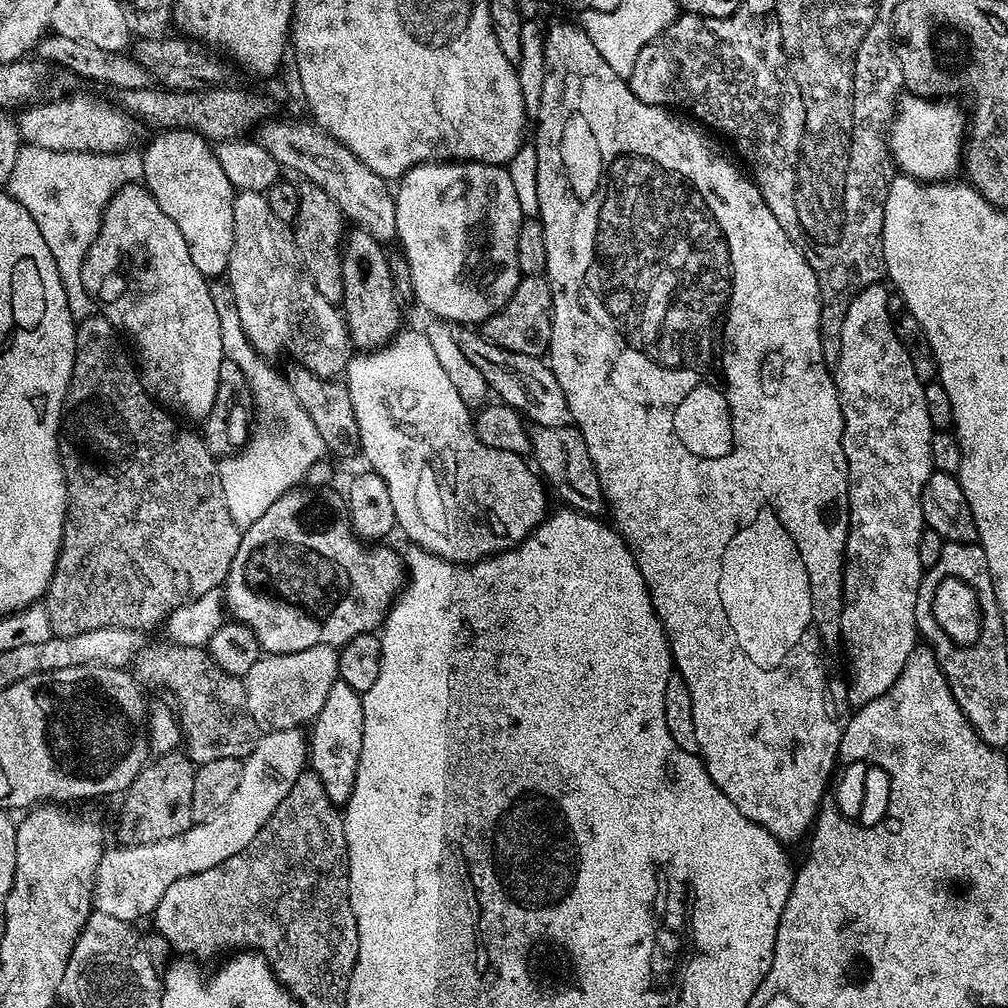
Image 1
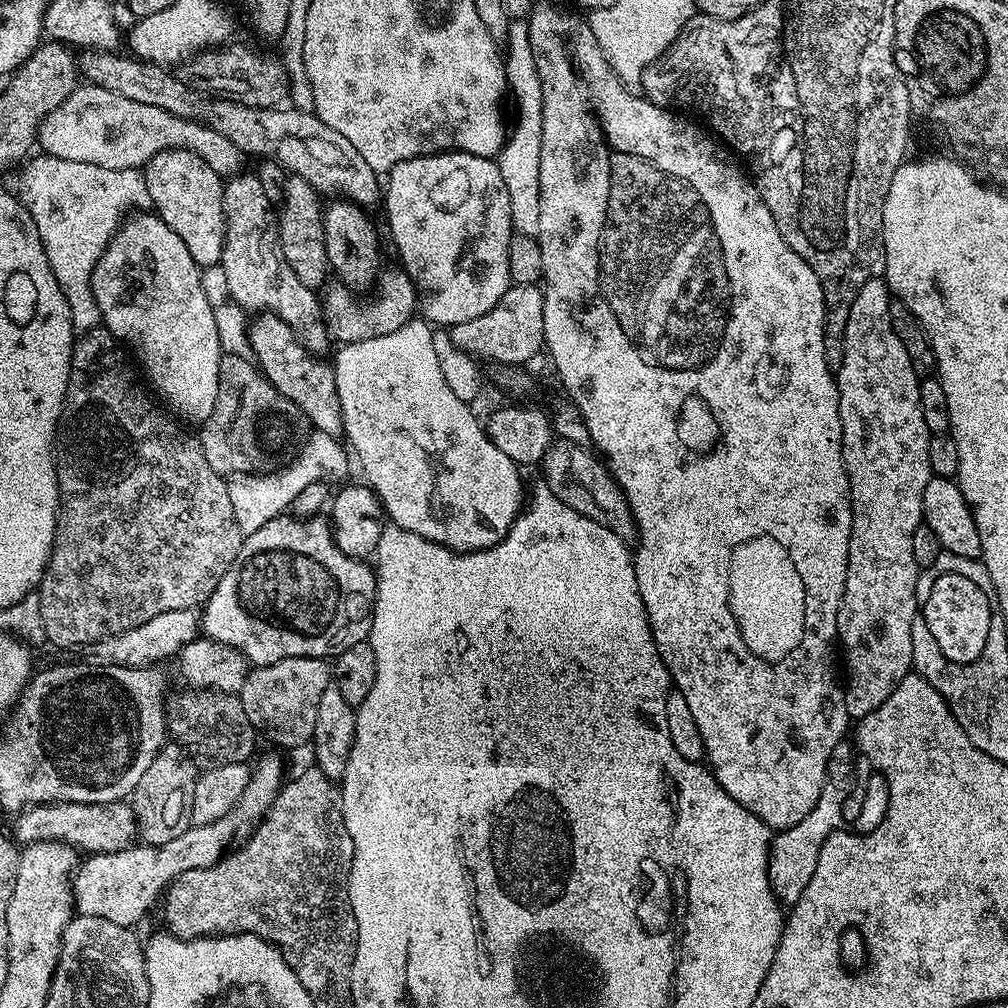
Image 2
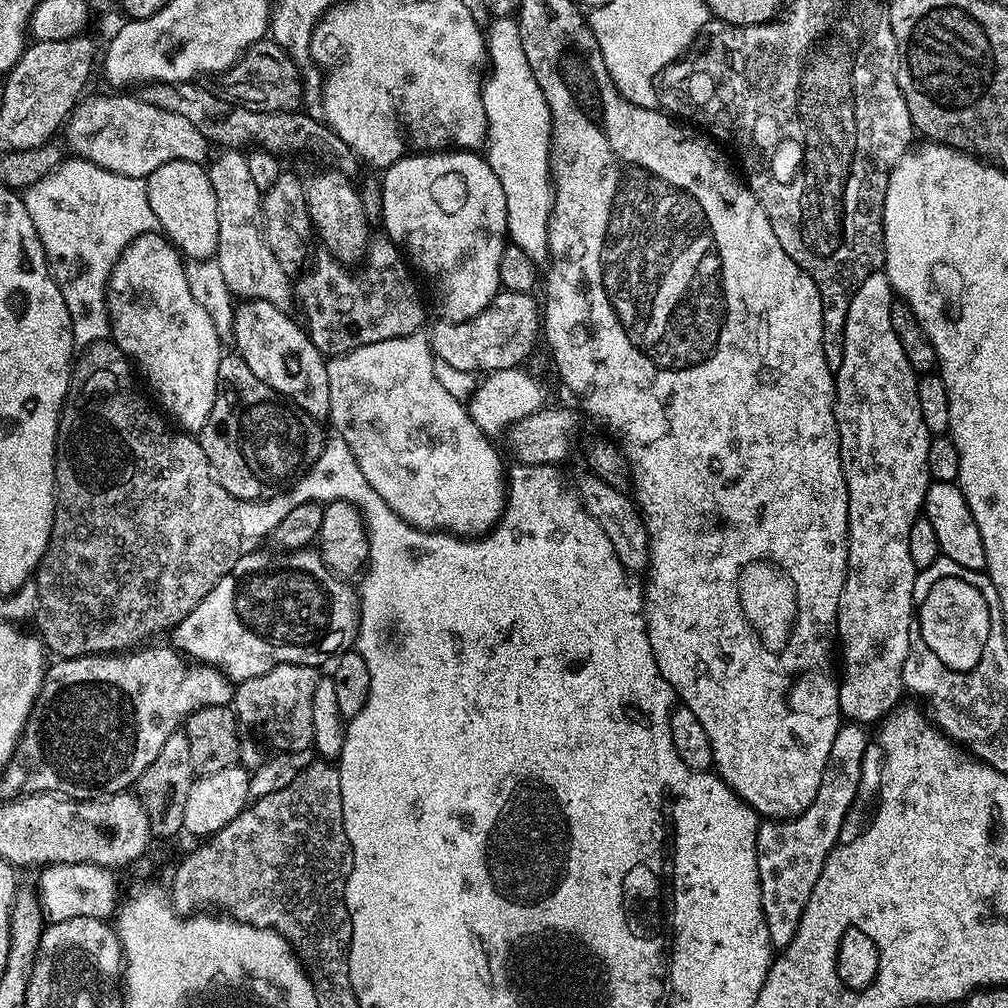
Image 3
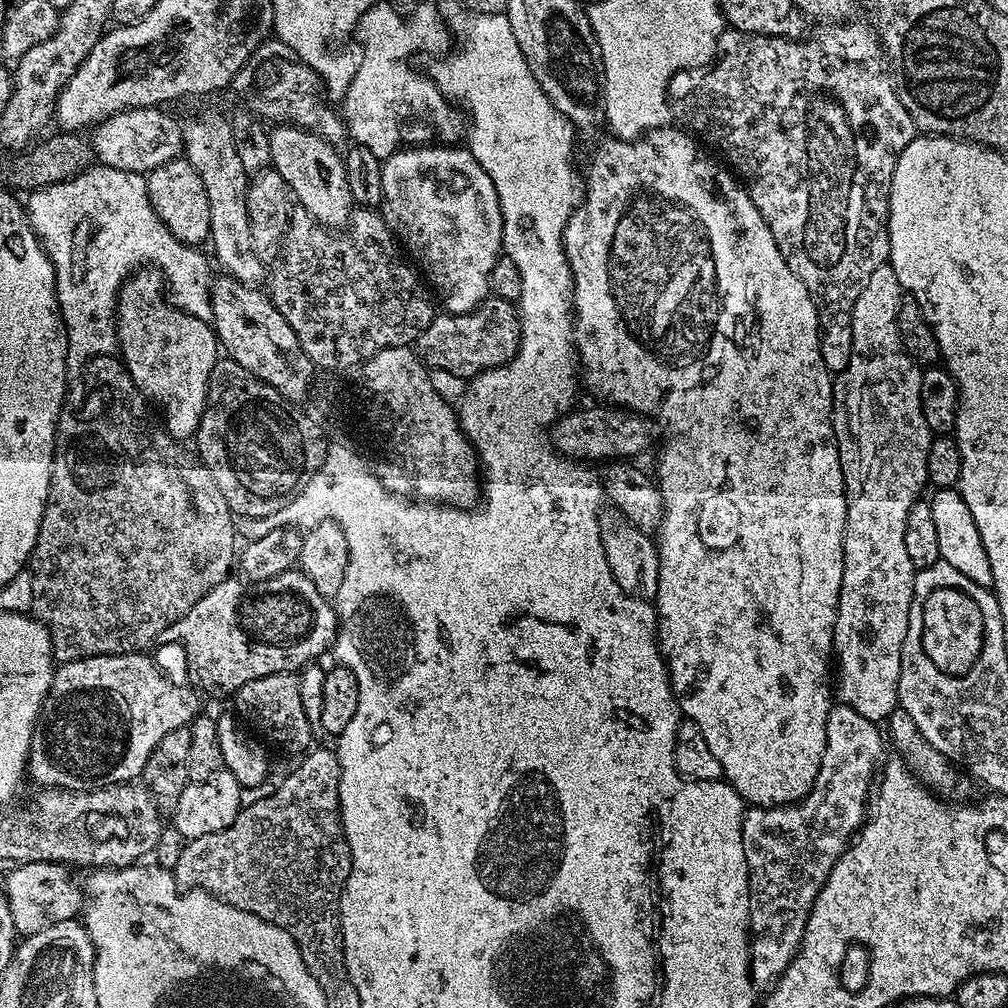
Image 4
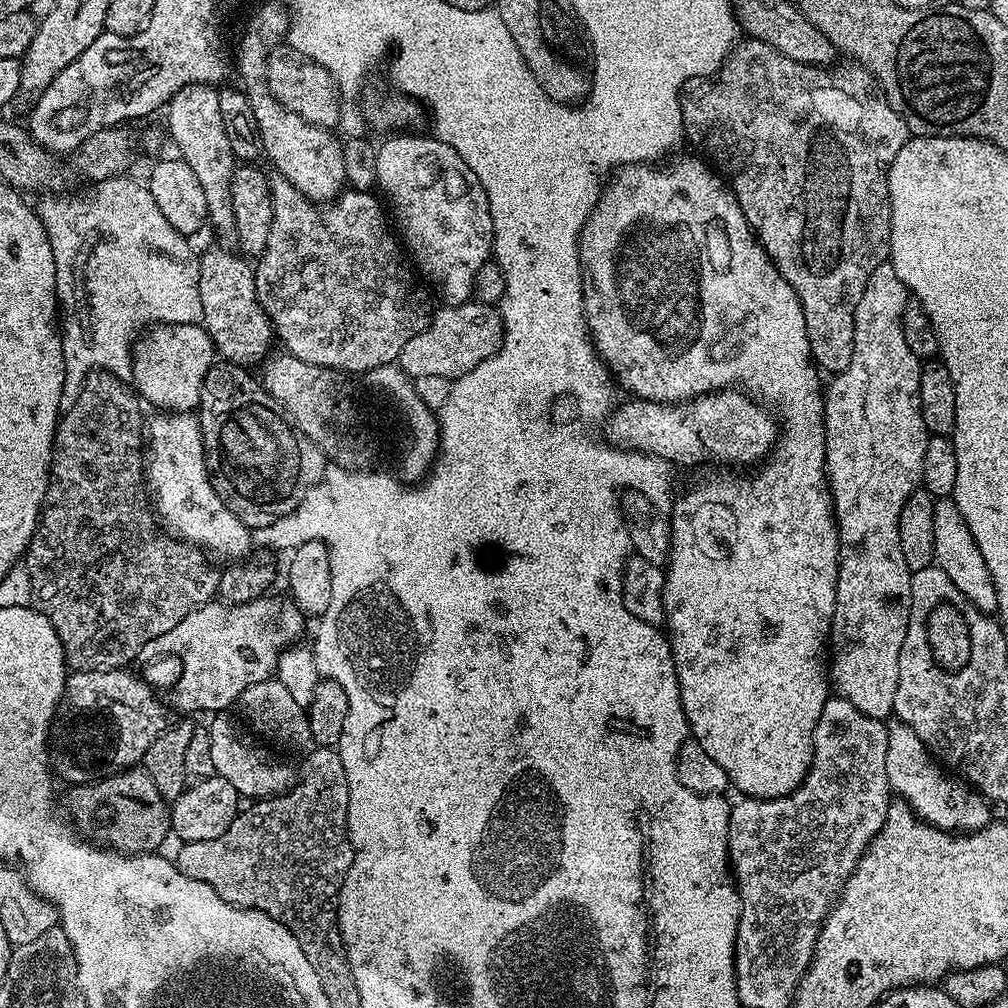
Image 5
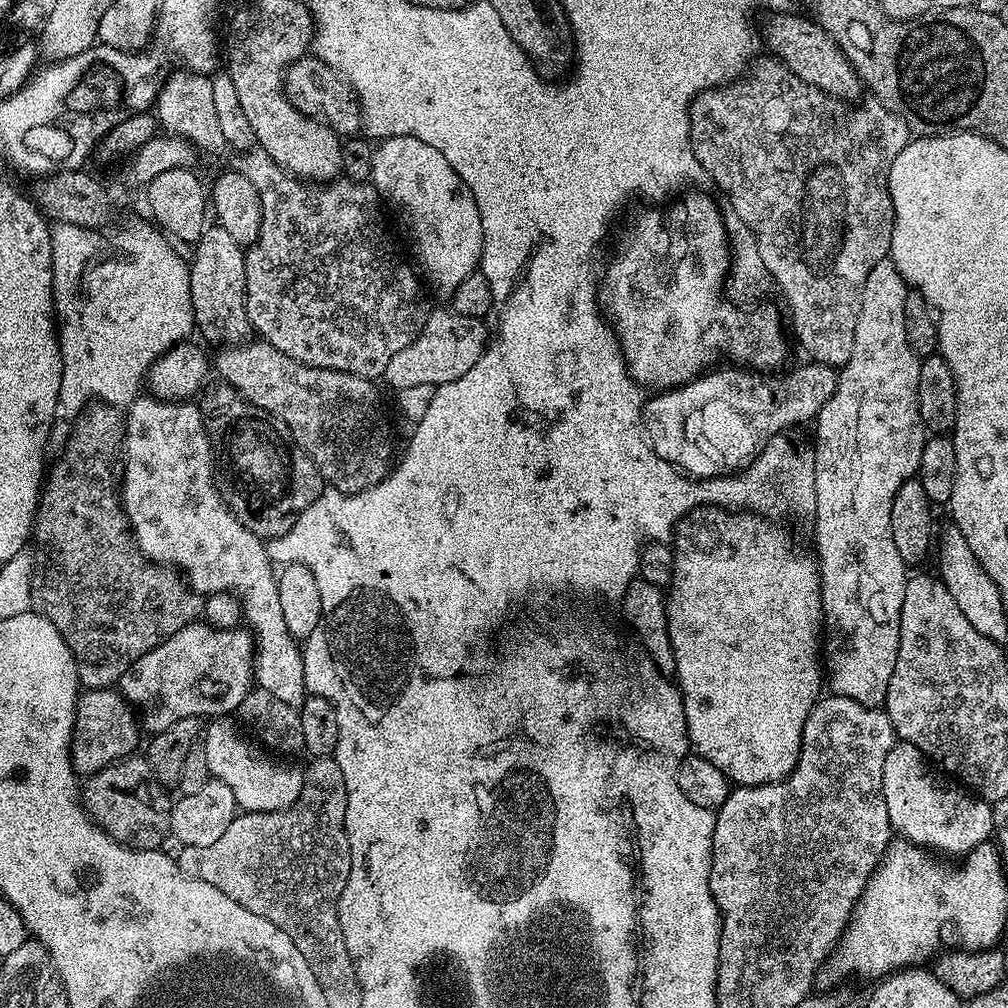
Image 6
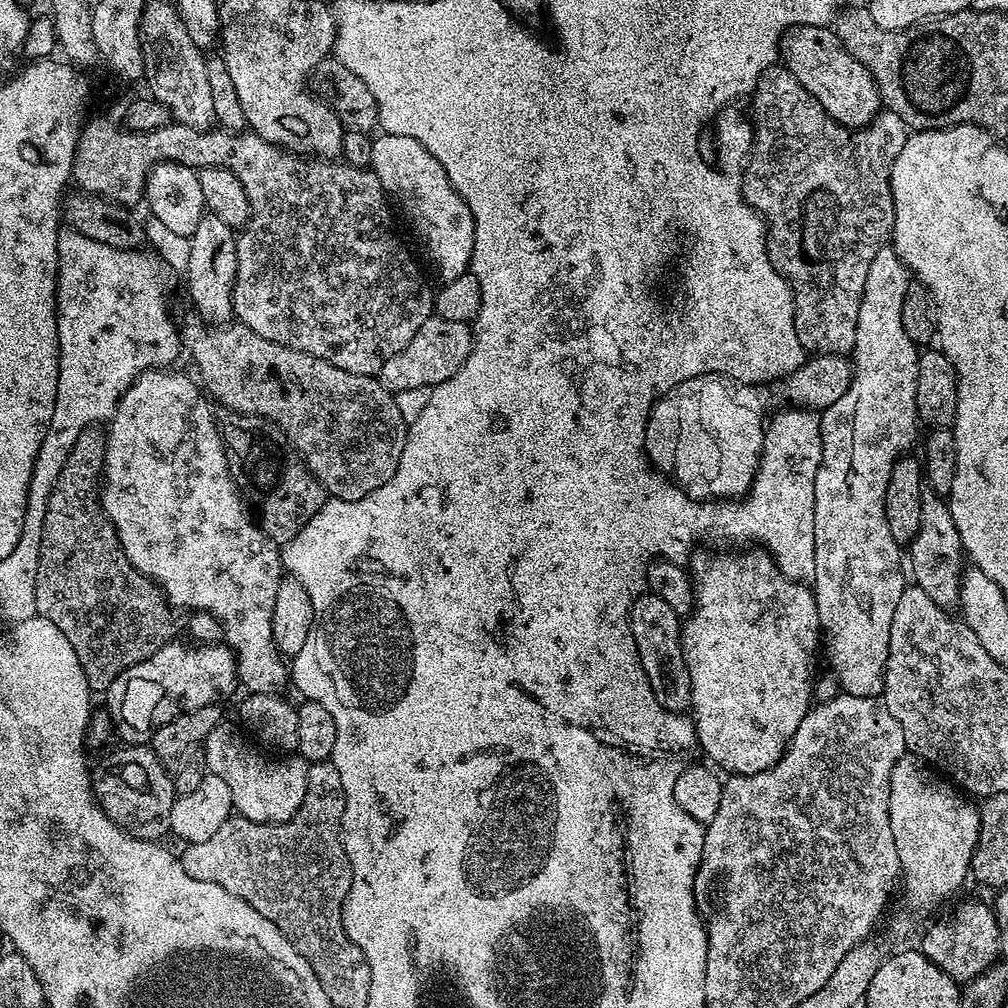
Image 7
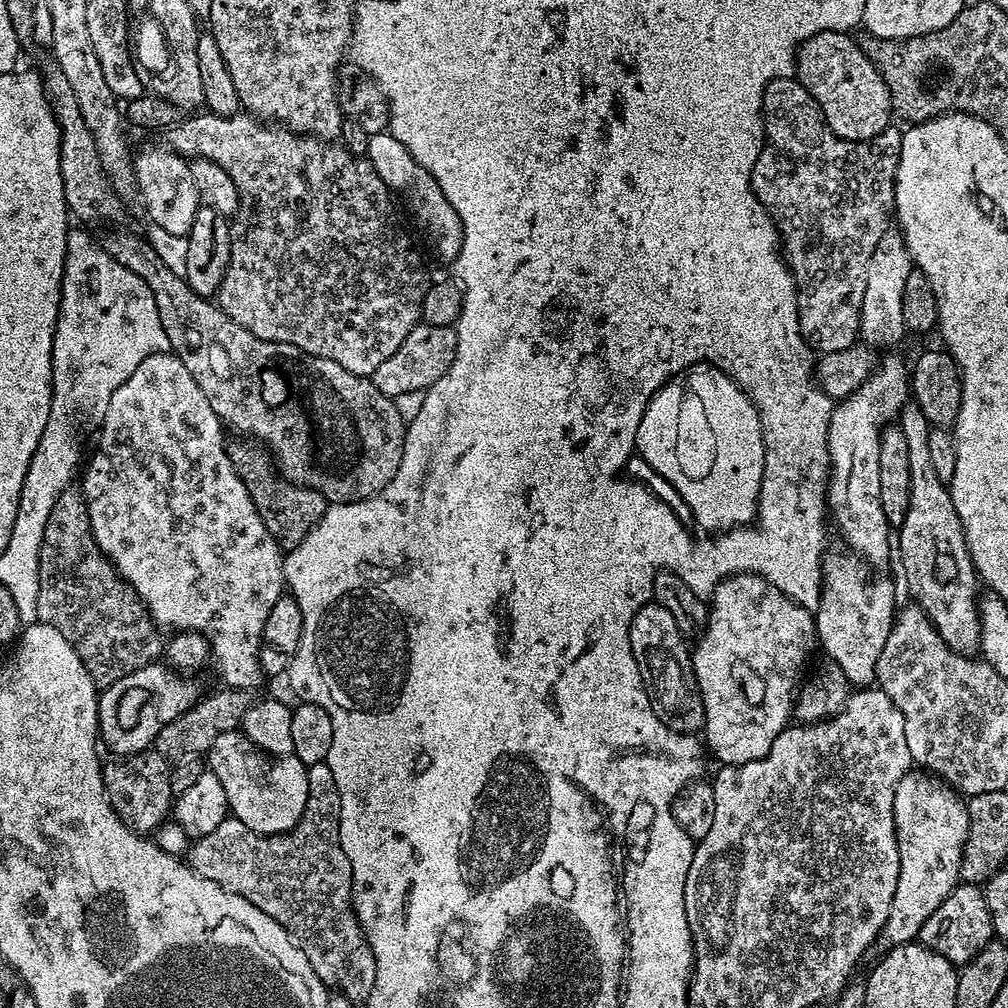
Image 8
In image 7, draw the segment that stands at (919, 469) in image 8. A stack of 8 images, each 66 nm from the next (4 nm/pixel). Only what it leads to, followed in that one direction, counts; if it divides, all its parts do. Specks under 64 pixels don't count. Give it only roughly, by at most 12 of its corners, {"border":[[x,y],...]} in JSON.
{"border":[[922,495],[906,548],[915,587],[940,608],[960,603],[966,569],[947,503]]}

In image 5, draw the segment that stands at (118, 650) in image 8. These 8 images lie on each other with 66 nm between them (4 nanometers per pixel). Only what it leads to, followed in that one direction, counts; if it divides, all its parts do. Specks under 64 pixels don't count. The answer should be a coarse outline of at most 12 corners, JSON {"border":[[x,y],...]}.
{"border":[[141,397],[63,409],[26,567],[69,669],[213,603],[140,497]]}

